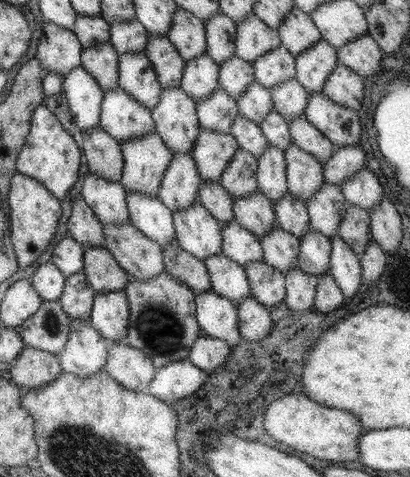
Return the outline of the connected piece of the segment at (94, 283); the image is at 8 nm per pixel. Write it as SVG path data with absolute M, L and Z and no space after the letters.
M86 246L83 271L95 293L125 289L132 279L113 254L102 246Z

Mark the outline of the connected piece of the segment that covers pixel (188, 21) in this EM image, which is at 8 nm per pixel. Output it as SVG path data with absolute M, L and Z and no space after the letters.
M178 7L166 35L185 61L206 53L205 24L190 11Z

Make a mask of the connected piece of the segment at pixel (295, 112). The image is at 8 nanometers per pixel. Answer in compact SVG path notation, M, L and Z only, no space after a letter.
M296 77L274 85L271 94L274 100L274 110L280 113L286 121L290 122L305 114L309 94Z

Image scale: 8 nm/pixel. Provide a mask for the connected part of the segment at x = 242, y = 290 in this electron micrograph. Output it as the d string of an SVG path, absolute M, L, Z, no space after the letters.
M223 252L203 261L207 266L214 293L230 297L236 306L251 294L251 286L242 265L226 257Z

